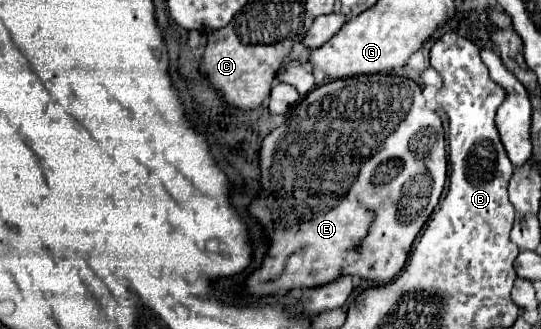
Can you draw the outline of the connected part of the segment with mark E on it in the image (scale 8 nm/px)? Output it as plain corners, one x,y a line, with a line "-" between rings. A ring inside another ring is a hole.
377,73
337,79
313,89
287,113
285,123
263,139
259,169
261,191
249,205
249,213
261,225
269,245
263,263
241,285
243,295
313,289
345,275
383,285
405,267
415,237
443,193
447,179
443,125
439,115
427,109
421,87
407,77

